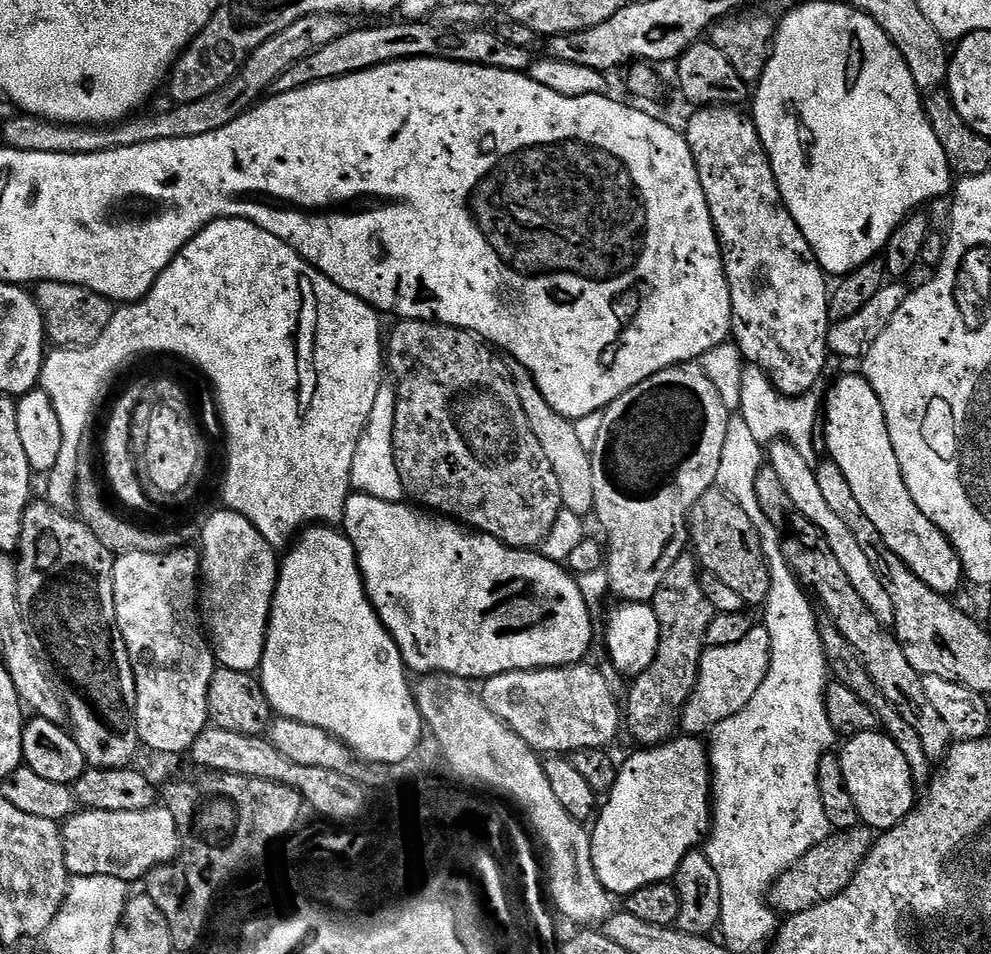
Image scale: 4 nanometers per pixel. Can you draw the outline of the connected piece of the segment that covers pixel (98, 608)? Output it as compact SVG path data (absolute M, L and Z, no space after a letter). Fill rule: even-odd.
M47 502L29 503L24 512L24 521L20 527L20 542L14 552L16 561L16 573L18 574L18 610L22 614L22 622L26 626L30 637L30 646L34 646L34 654L40 660L40 665L48 673L56 691L60 693L60 700L64 704L67 723L72 723L70 735L75 740L78 750L84 756L84 763L90 768L126 768L133 763L138 749L138 737L136 734L136 713L134 701L136 687L132 677L132 667L128 661L127 652L118 647L118 633L116 627L116 615L114 614L114 586L112 585L112 560L110 554L94 538L92 531L84 524L83 520L75 515L59 512Z

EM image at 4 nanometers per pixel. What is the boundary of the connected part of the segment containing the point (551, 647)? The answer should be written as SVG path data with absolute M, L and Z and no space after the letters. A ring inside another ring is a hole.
M353 491L349 495L344 506L342 531L356 551L356 561L364 579L364 589L368 591L368 601L371 602L372 609L376 611L380 621L384 623L384 629L394 638L405 665L413 673L414 671L416 674L441 672L469 682L483 682L489 680L491 676L507 672L521 672L535 668L564 668L567 664L579 664L587 657L584 655L592 644L592 616L588 613L588 604L584 601L579 586L576 585L579 583L559 563L548 560L539 551L510 548L501 540L486 536L482 532L469 530L457 521L449 520L447 516L433 514L423 507L413 506L408 502L391 504L382 498L374 498L358 491Z

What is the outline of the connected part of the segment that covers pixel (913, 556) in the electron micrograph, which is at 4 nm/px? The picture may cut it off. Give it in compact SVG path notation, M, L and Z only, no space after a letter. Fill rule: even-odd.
M863 375L844 376L828 392L828 401L824 404L824 440L828 443L831 463L842 470L846 482L850 482L850 490L856 499L856 507L865 521L873 528L887 551L895 554L908 569L916 575L930 590L941 594L953 594L960 588L960 580L965 579L964 567L960 565L960 556L952 546L952 541L944 532L910 498L910 490L906 490L904 476L900 473L898 460L892 449L888 427L884 422L884 411L878 394L868 385Z

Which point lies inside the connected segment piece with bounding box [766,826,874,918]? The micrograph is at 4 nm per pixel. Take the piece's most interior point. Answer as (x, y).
(828, 867)

